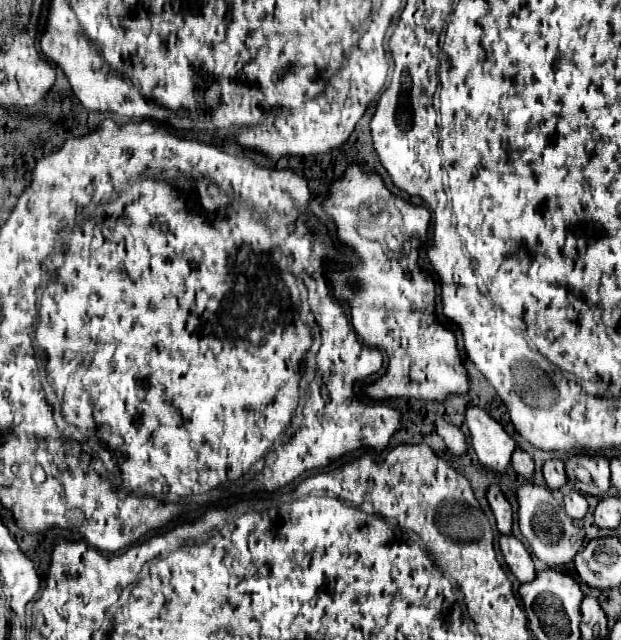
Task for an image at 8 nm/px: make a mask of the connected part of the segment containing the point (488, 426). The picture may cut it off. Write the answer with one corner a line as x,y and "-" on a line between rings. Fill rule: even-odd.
480,407
466,409
466,425
470,429
472,447
480,463
504,473
516,449
514,439
504,431
504,427
498,421
494,421

